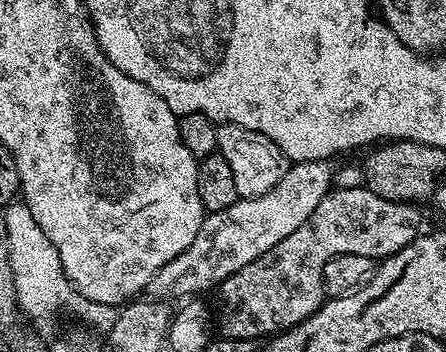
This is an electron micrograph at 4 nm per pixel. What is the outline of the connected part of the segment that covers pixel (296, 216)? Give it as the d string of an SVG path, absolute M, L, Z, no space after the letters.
M329 159L291 163L279 183L268 192L264 192L264 196L239 198L228 208L207 213L200 224L200 232L196 232L196 240L192 240L192 244L188 244L188 248L184 248L184 252L180 252L176 260L168 260L168 264L164 264L164 268L160 268L156 276L152 276L145 293L154 300L186 300L191 296L202 296L205 290L217 291L222 282L228 280L228 276L240 272L244 264L252 264L252 260L264 256L268 248L276 248L276 244L308 220L324 196L330 193L335 169L335 165Z

